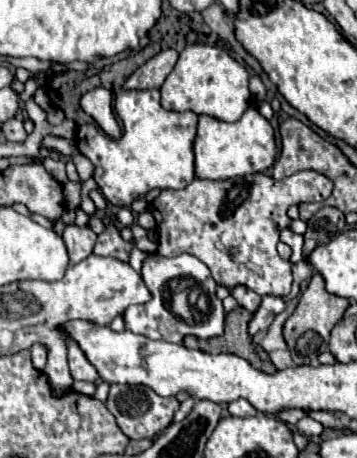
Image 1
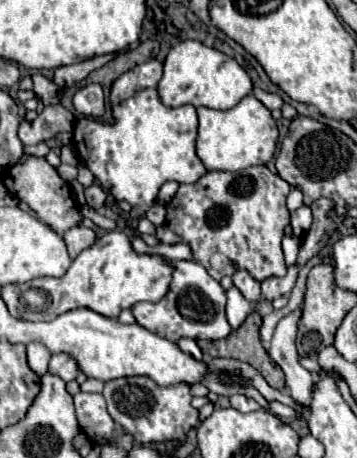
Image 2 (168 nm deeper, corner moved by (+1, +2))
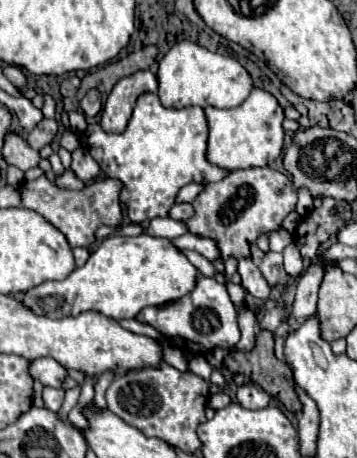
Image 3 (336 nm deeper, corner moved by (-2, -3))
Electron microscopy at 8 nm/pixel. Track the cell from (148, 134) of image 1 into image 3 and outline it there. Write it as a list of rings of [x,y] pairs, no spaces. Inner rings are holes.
[[[142,93],[134,107],[128,129],[122,135],[106,133],[98,123],[86,129],[86,149],[108,177],[124,181],[120,201],[128,209],[132,223],[146,223],[154,217],[168,217],[178,191],[188,183],[212,183],[230,171],[206,159],[208,123],[202,107],[166,109],[156,93]]]

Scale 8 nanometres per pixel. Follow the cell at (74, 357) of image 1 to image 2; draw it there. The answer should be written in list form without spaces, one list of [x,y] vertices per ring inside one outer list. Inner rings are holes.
[[[61,352],[61,354],[53,354],[53,358],[49,362],[49,372],[61,376],[65,382],[71,382],[71,380],[77,378],[81,368],[77,366],[77,362],[75,362],[75,358],[71,354]]]

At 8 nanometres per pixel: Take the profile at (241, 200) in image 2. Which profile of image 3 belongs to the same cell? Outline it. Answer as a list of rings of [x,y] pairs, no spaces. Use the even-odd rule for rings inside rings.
[[[272,167],[232,171],[222,181],[206,185],[200,197],[192,203],[196,213],[186,221],[186,225],[190,233],[214,239],[222,251],[222,259],[228,259],[230,255],[236,259],[250,257],[250,243],[254,243],[262,231],[276,231],[284,217],[294,211],[296,201],[298,195],[290,177]]]

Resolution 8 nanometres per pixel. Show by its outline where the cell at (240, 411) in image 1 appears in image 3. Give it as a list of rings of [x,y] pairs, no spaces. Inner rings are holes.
[[[240,385],[236,395],[240,405],[244,405],[246,409],[264,409],[270,403],[270,395],[258,385]]]

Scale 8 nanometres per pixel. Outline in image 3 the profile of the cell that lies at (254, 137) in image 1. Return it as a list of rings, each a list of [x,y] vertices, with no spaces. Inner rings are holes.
[[[252,89],[248,99],[234,107],[234,109],[218,109],[206,107],[206,119],[210,127],[208,139],[208,161],[234,171],[234,169],[250,169],[250,167],[264,167],[280,157],[284,147],[284,109],[276,101],[276,97],[262,89]]]

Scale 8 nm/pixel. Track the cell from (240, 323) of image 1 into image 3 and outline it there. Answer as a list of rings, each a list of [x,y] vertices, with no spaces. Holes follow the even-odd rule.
[[[262,329],[258,331],[256,335],[256,347],[248,353],[242,353],[242,351],[230,351],[230,355],[224,359],[224,367],[232,373],[240,373],[240,375],[246,375],[248,379],[252,379],[254,383],[258,383],[266,393],[270,393],[272,397],[278,397],[284,407],[292,413],[298,413],[302,409],[302,403],[296,395],[296,389],[294,389],[294,377],[292,377],[292,369],[288,369],[288,365],[284,365],[284,361],[278,361],[276,355],[274,355],[274,347],[272,347],[272,333]]]

